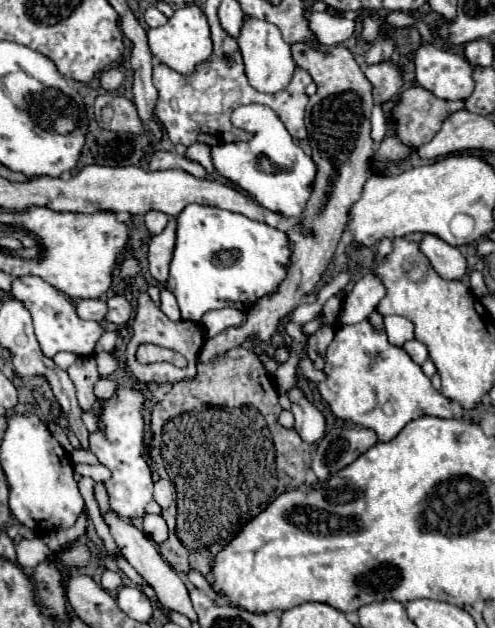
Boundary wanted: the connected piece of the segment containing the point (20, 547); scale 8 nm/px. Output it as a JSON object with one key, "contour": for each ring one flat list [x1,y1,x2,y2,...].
{"contour":[[36,536,32,540,20,540,16,544,16,556,18,556,18,564,22,568,36,568,40,562,52,560,54,554,44,544,44,540]]}

